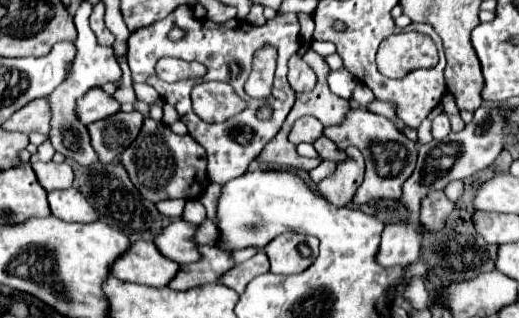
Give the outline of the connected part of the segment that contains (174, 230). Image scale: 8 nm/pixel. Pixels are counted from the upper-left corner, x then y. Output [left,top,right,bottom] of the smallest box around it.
[154,220,200,264]

